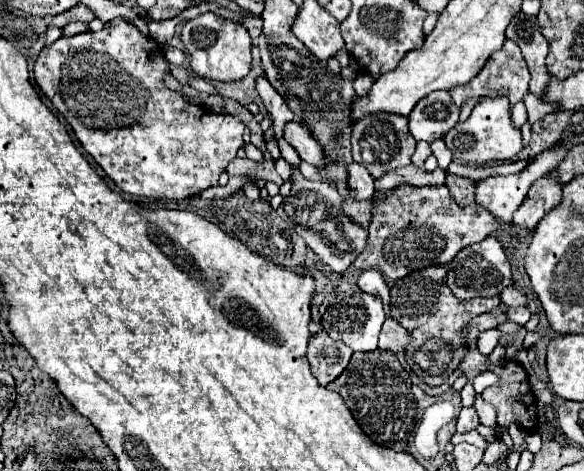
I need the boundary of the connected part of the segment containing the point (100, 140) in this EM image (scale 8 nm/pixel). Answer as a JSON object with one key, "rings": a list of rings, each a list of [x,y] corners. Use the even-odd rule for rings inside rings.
{"rings":[[[112,19],[110,23],[104,25],[102,31],[98,33],[80,33],[80,35],[74,35],[74,37],[68,37],[68,39],[58,39],[50,45],[46,45],[38,59],[36,59],[36,67],[34,67],[34,79],[38,83],[38,87],[42,89],[42,93],[52,101],[52,105],[64,115],[64,119],[70,123],[74,135],[78,137],[80,145],[94,157],[94,161],[104,169],[104,173],[124,191],[124,193],[130,193],[130,195],[140,195],[140,197],[150,197],[150,199],[186,199],[194,193],[200,193],[208,187],[214,187],[218,185],[218,177],[220,173],[226,169],[226,165],[236,157],[236,151],[244,145],[242,141],[242,133],[244,133],[244,125],[238,121],[238,117],[232,117],[232,115],[220,115],[220,113],[212,113],[208,111],[204,105],[196,105],[196,103],[190,103],[180,91],[174,91],[170,87],[166,87],[164,83],[164,77],[170,73],[170,63],[168,59],[164,57],[160,45],[150,37],[150,35],[144,35],[134,23],[126,21],[126,19]]]}

